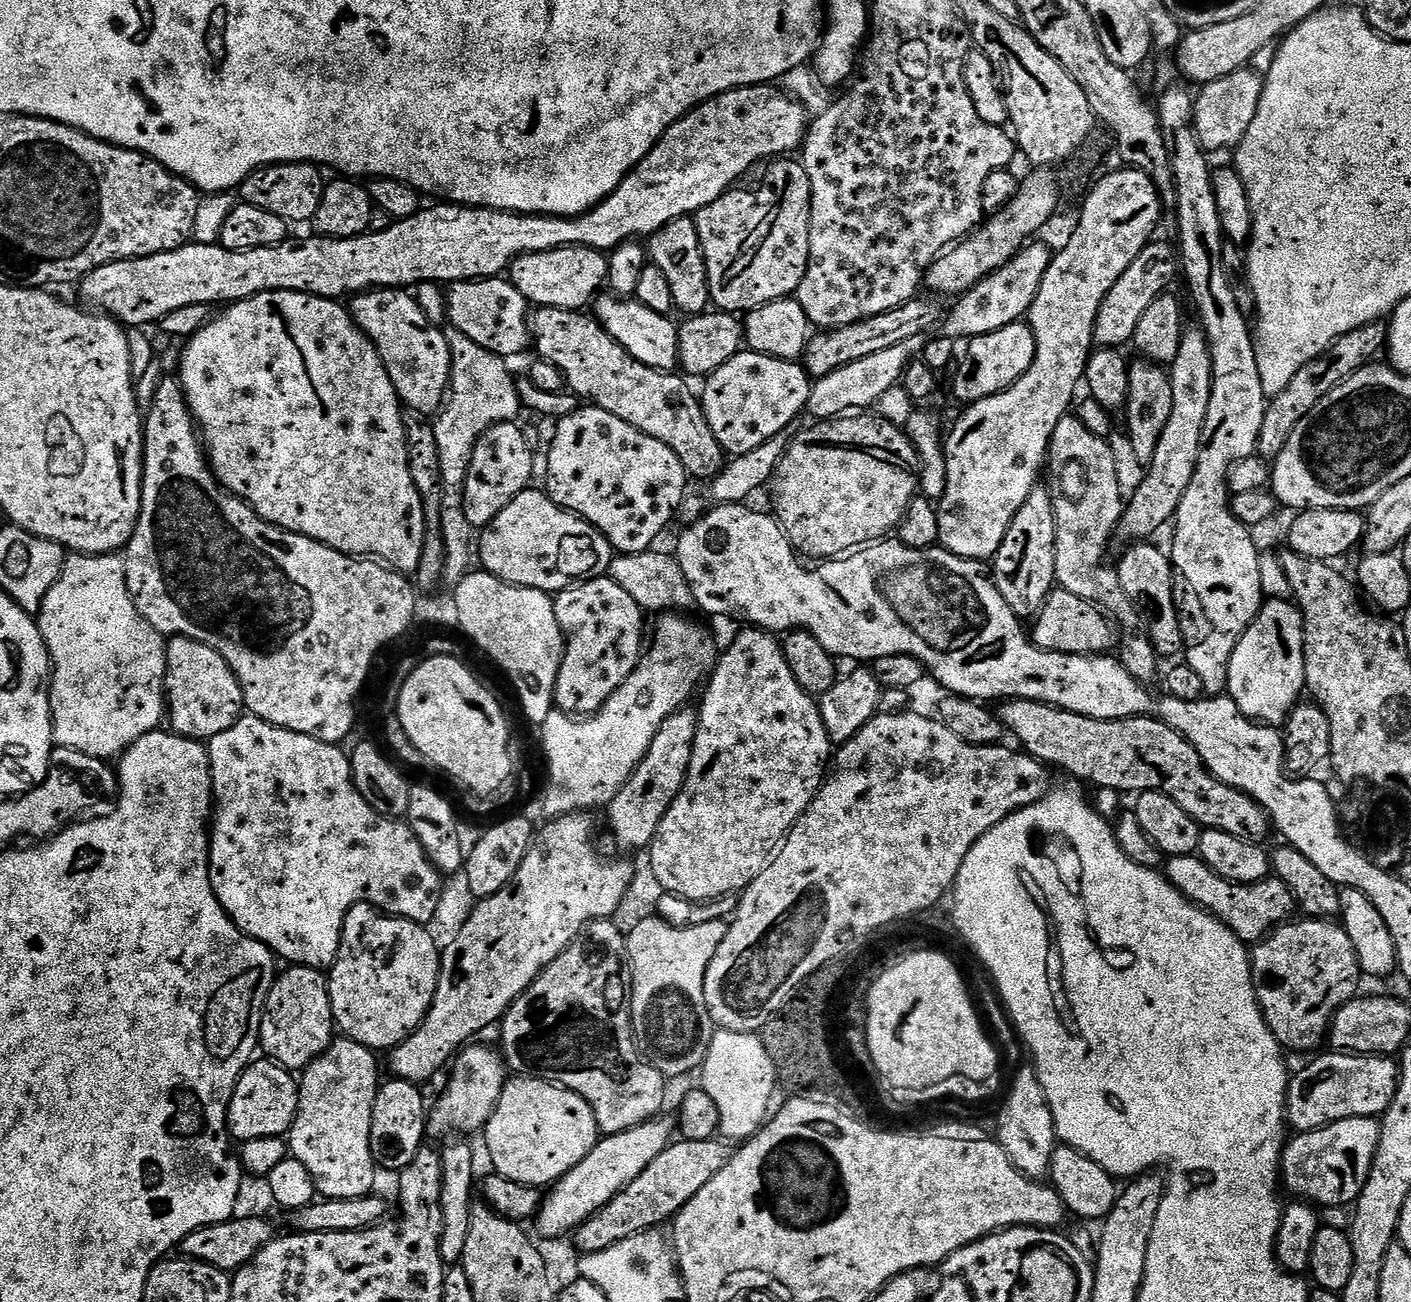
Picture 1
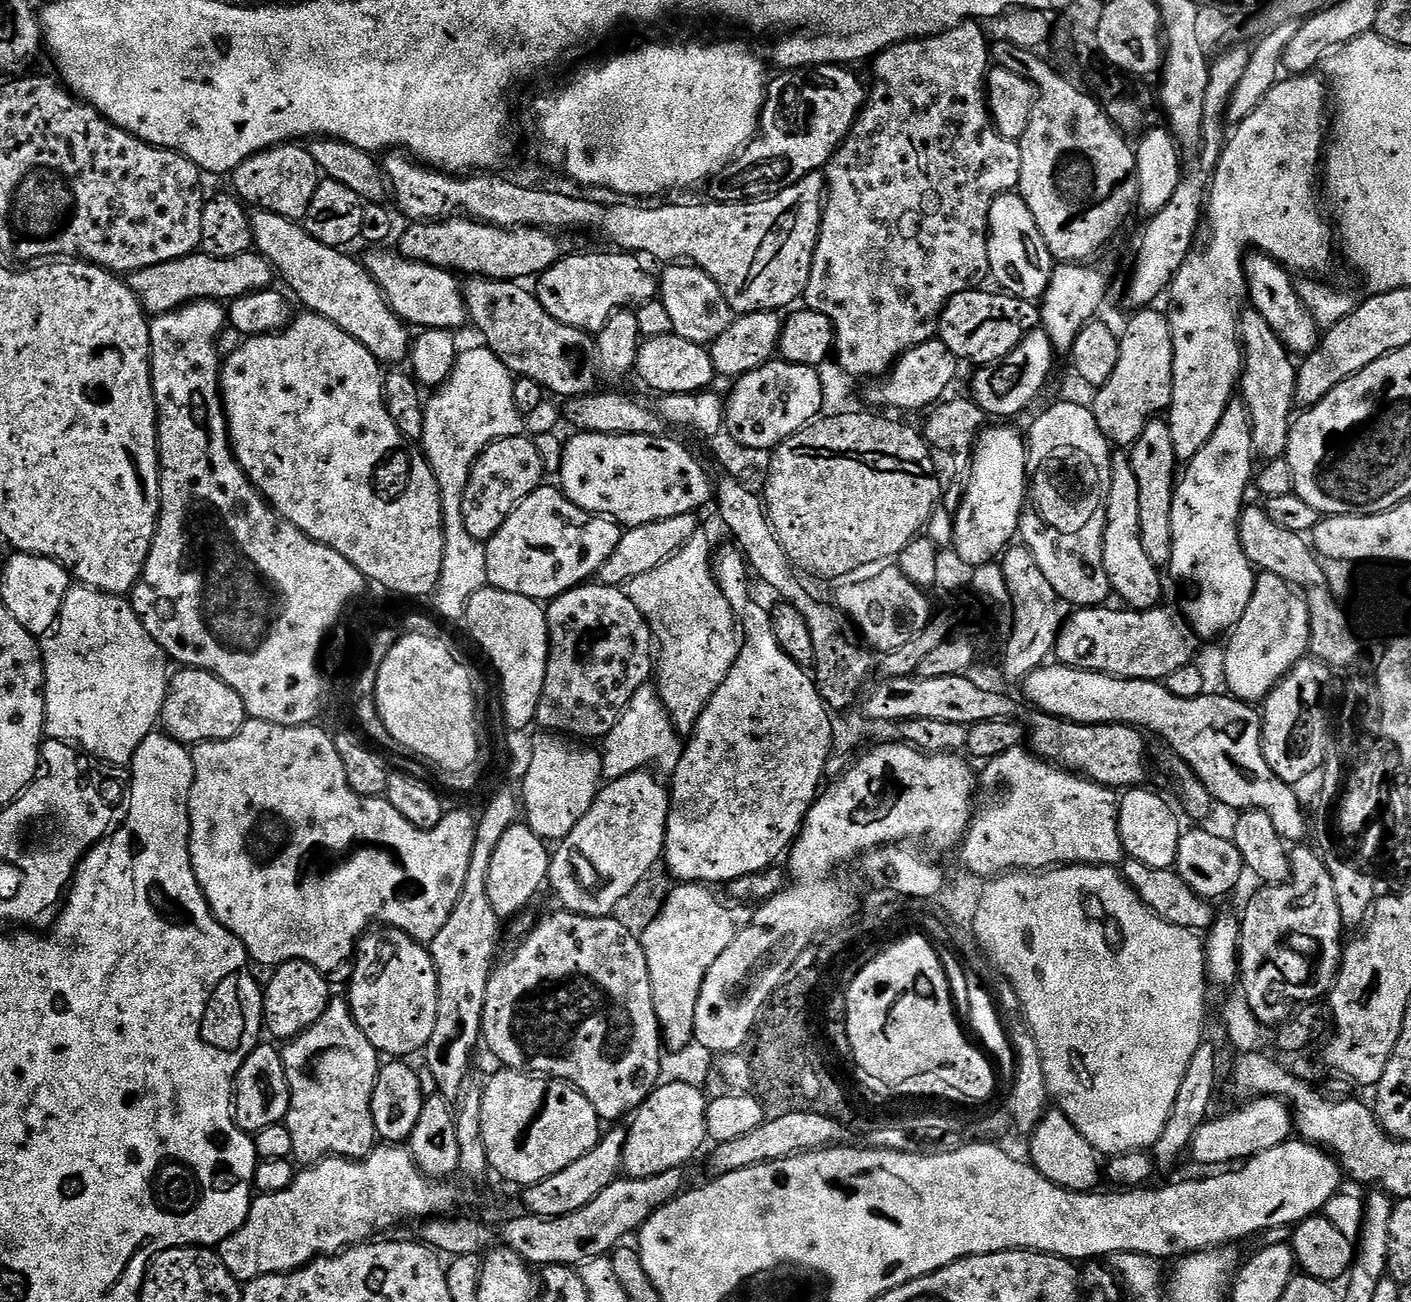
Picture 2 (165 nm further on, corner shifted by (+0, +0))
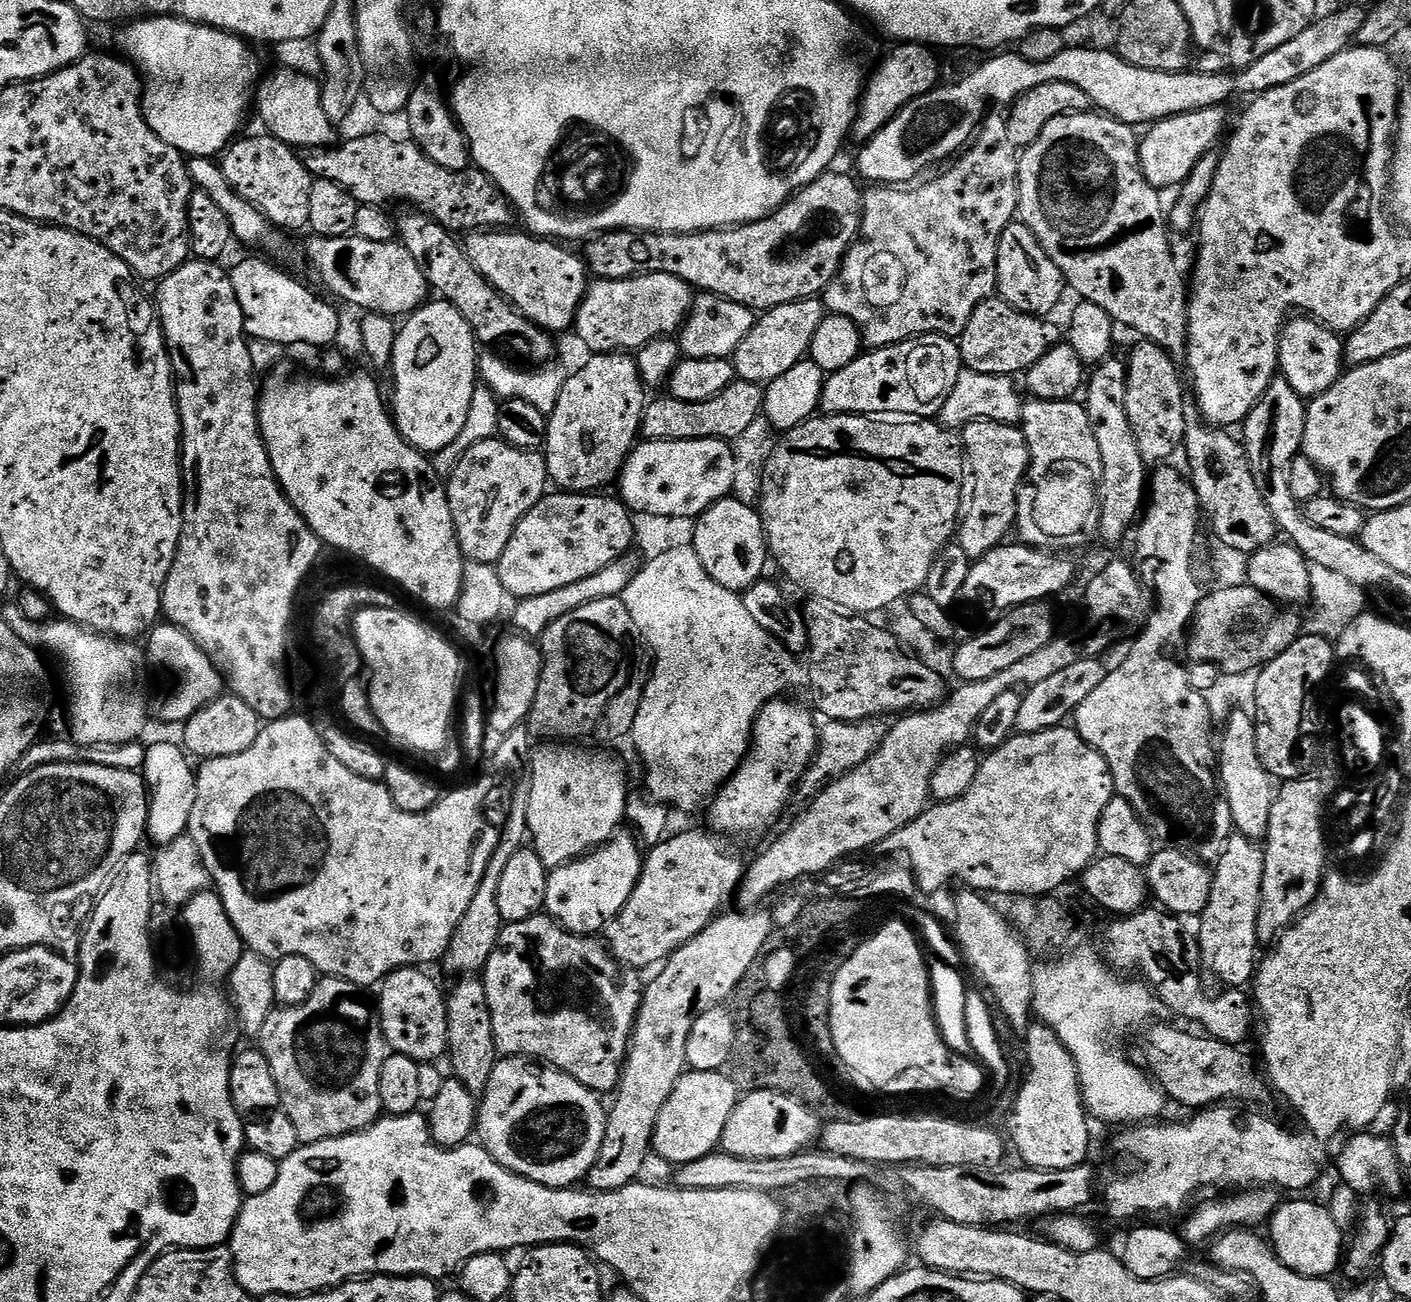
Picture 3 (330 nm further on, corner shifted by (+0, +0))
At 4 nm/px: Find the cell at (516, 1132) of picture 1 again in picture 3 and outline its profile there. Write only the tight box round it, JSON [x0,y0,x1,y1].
[478,1058,608,1188]

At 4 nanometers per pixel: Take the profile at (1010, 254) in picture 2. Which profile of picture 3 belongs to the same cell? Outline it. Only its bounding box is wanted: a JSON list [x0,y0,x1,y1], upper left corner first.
[996,224,1066,318]

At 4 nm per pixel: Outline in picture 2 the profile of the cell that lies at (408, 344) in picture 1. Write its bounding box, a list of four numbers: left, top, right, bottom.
[251,210,414,366]

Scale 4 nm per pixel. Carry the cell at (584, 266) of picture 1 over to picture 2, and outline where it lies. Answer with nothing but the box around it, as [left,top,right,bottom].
[534,250,658,334]

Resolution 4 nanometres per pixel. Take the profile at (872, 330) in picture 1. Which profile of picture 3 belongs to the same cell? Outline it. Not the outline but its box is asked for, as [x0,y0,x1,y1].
[958,298,1062,377]

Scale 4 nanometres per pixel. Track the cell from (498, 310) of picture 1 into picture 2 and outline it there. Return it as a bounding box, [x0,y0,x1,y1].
[362,250,469,330]

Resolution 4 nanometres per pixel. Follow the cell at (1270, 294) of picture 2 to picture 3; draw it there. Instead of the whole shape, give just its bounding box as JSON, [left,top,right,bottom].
[1278,314,1345,396]

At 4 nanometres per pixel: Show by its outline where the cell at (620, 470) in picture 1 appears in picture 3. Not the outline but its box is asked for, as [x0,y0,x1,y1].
[618,440,735,518]

